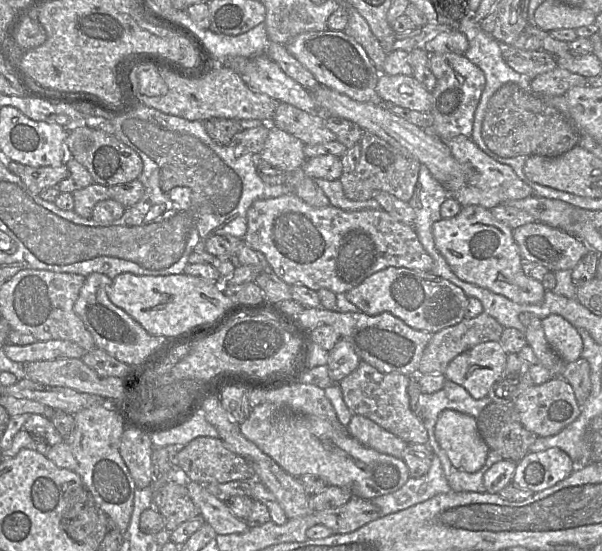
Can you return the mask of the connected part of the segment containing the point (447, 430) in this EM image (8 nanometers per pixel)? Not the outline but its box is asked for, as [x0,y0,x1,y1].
[434,410,489,472]

